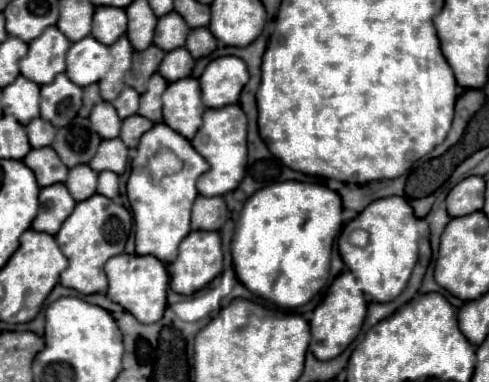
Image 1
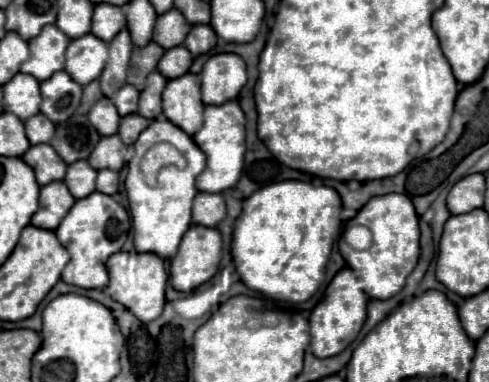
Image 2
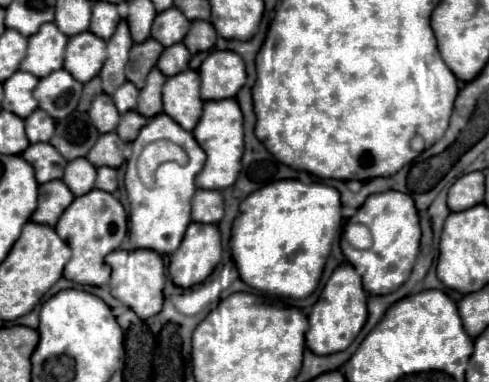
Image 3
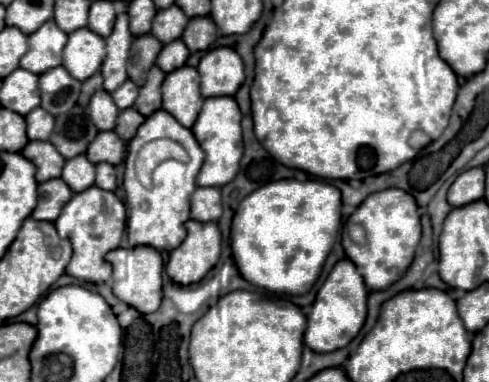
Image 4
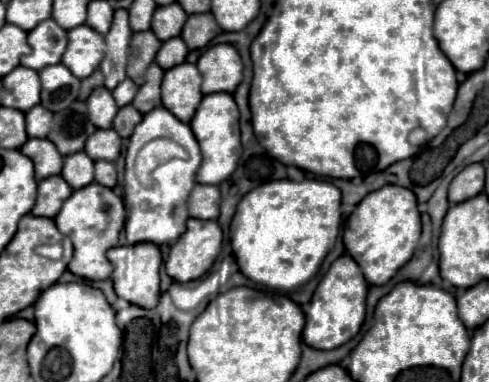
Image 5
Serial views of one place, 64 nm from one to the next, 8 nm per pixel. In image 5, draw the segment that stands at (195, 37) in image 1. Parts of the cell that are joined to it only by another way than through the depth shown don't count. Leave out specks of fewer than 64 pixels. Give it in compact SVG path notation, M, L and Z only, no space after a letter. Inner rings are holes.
M206 12L206 14L188 16L188 24L184 26L184 32L180 36L190 50L196 50L196 48L204 48L218 32L220 26L216 24L216 20L212 20L212 14Z

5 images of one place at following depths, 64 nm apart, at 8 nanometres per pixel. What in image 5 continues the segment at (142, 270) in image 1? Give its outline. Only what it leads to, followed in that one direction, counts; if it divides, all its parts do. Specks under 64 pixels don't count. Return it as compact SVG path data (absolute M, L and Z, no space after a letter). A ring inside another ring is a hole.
M134 244L134 246L116 246L108 250L108 260L114 266L112 272L112 282L114 282L114 292L128 300L130 304L136 304L140 308L154 308L160 300L160 264L162 264L162 254L156 244Z

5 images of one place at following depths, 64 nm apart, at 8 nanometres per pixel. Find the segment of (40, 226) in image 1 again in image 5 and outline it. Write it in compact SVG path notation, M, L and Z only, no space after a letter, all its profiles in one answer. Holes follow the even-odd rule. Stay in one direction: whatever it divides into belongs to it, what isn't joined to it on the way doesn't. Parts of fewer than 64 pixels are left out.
M52 176L52 180L42 180L38 184L36 206L32 208L34 216L54 218L60 212L60 204L72 194L72 188L66 184L62 176Z

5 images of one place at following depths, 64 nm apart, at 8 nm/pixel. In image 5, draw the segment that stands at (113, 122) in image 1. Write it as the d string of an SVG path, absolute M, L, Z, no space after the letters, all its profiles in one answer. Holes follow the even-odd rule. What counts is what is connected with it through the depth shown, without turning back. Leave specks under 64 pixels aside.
M104 86L96 88L86 104L88 104L88 118L96 128L112 128L118 106L112 100L112 92L108 88Z

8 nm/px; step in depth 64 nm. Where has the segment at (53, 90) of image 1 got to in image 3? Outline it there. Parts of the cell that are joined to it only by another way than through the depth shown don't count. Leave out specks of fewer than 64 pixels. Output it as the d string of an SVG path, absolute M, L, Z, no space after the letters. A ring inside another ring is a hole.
M56 70L56 72L48 74L44 80L38 82L38 88L36 88L36 98L40 100L40 108L44 112L48 112L54 120L62 120L68 114L72 114L78 106L80 94L82 94L82 84L78 80L74 80L70 76L70 72L66 72L66 70Z

